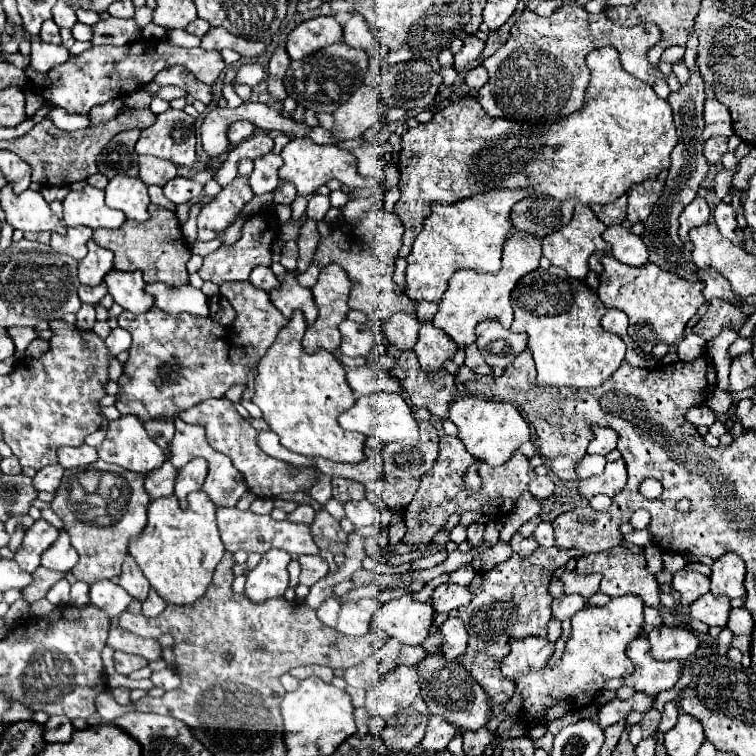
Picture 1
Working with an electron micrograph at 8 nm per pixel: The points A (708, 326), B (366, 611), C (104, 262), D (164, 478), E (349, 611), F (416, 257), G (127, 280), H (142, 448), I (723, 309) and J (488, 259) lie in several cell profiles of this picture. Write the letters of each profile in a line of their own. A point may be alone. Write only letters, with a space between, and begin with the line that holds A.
A I
B E
C
D
F J
G
H

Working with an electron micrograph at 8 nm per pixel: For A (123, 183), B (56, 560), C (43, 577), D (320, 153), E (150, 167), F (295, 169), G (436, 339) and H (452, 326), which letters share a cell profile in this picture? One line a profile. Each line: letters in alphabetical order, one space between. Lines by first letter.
A
B
C
D F
E
G
H

